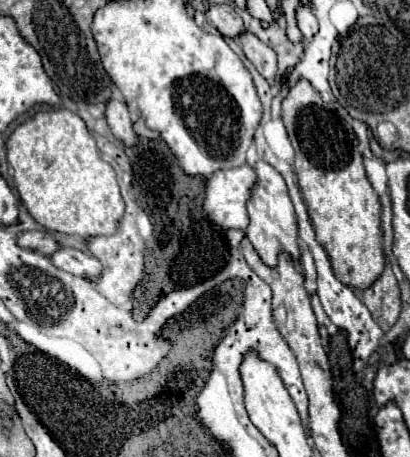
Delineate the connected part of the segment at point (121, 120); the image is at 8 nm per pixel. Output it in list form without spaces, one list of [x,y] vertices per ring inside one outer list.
[[[107,100],[105,104],[105,120],[111,128],[111,132],[115,134],[117,140],[121,140],[125,146],[133,146],[137,142],[137,136],[131,128],[131,116],[129,116],[129,110],[125,106],[125,102],[121,100]]]

